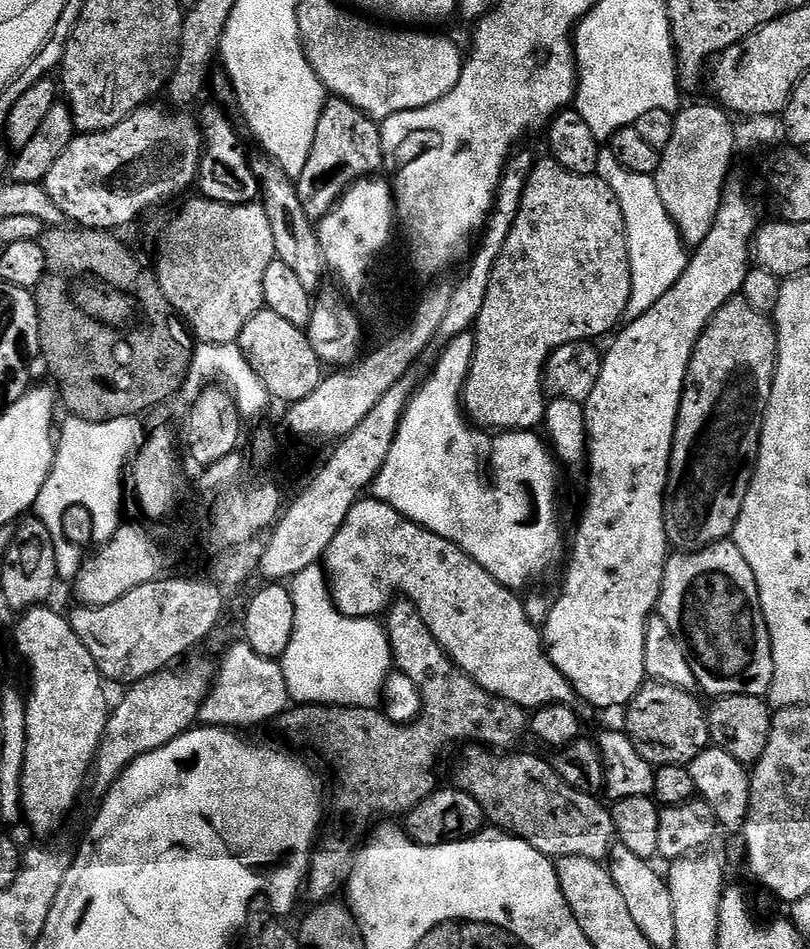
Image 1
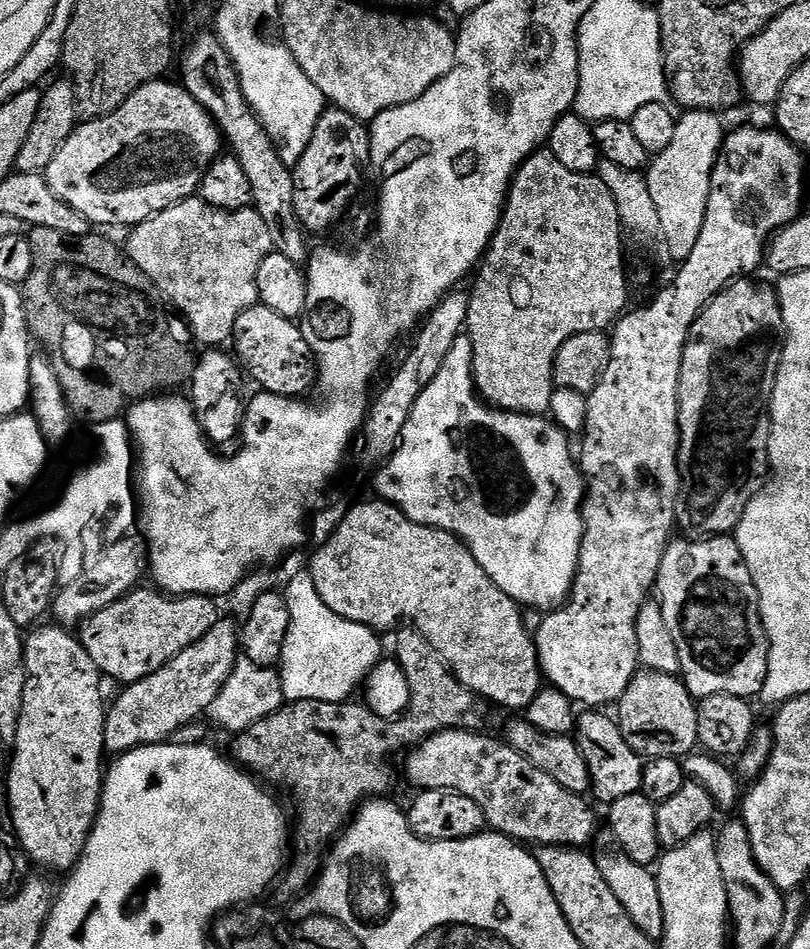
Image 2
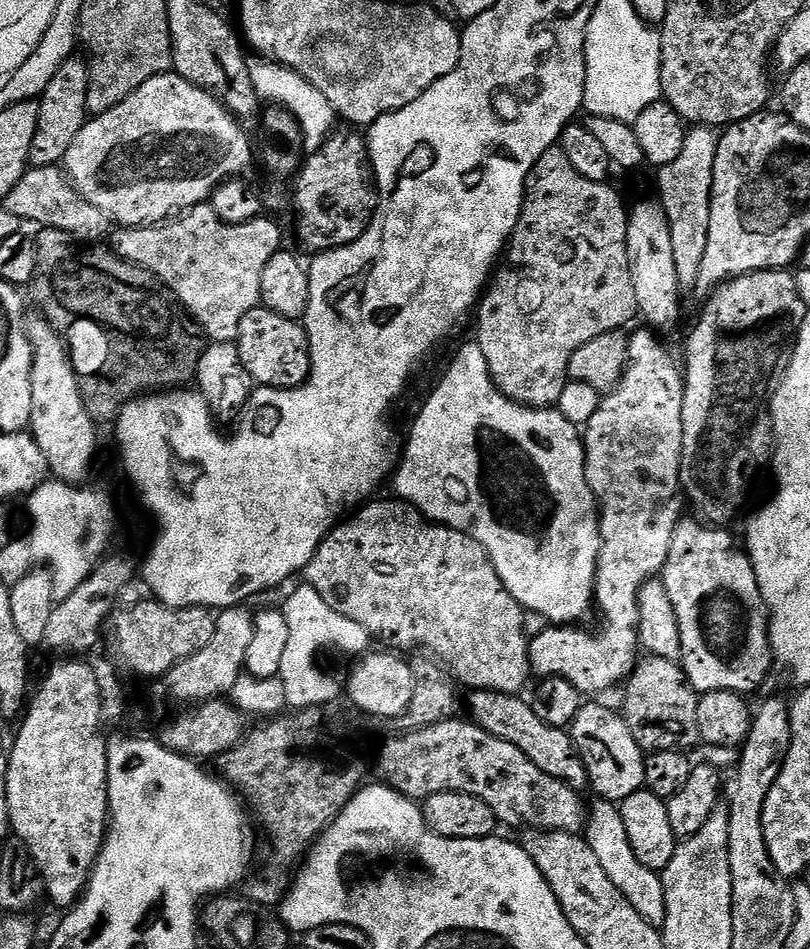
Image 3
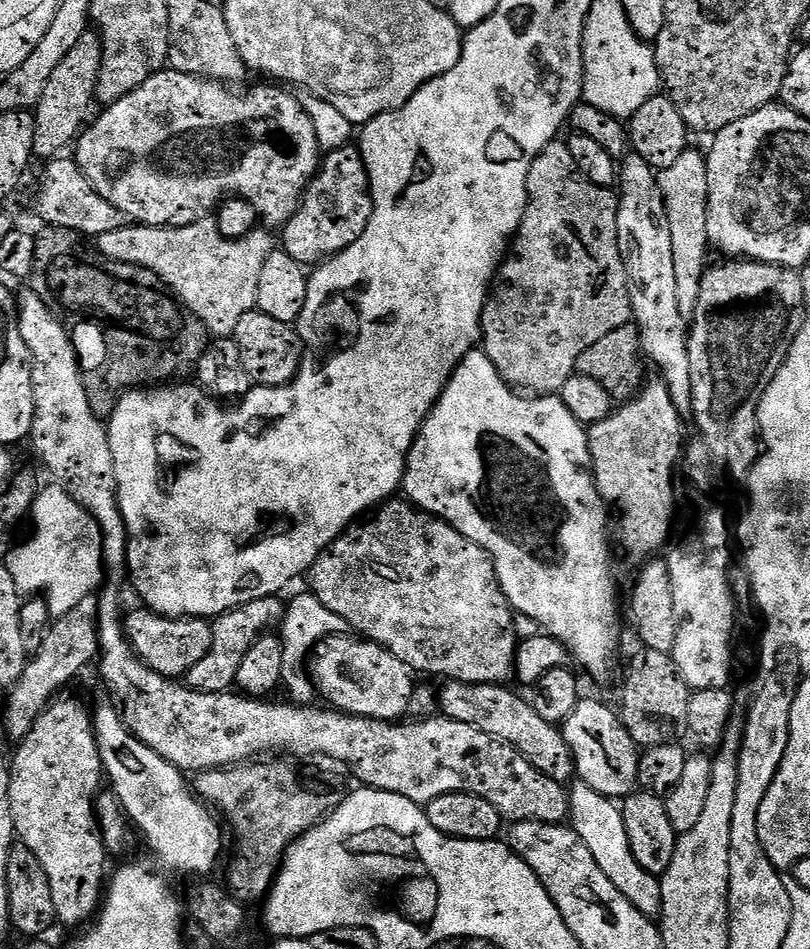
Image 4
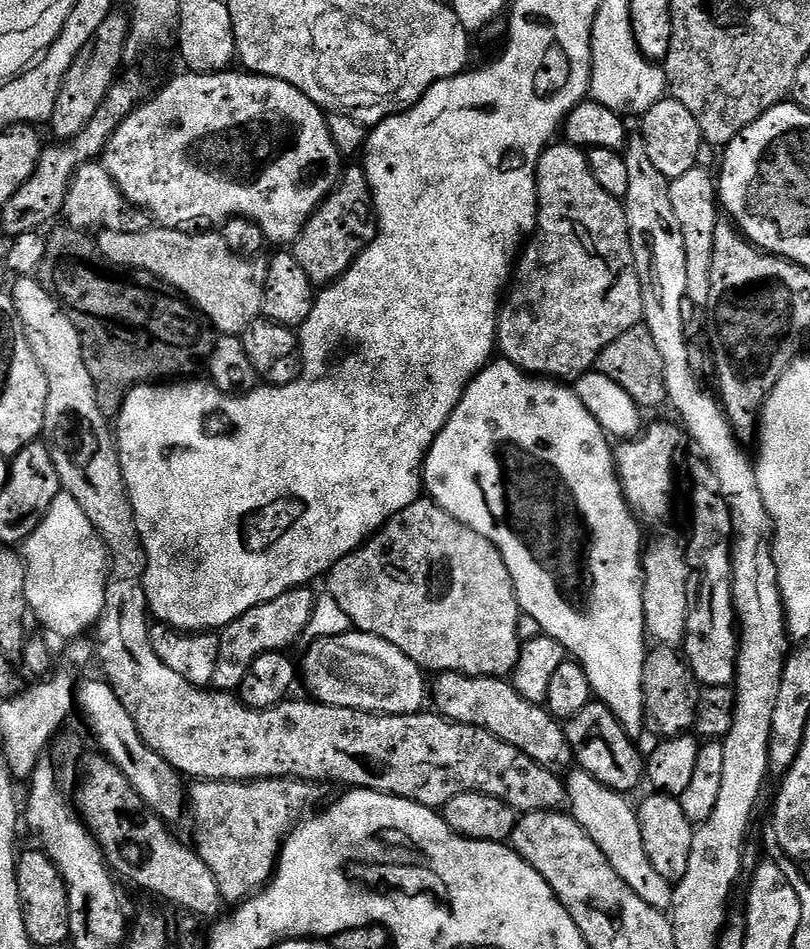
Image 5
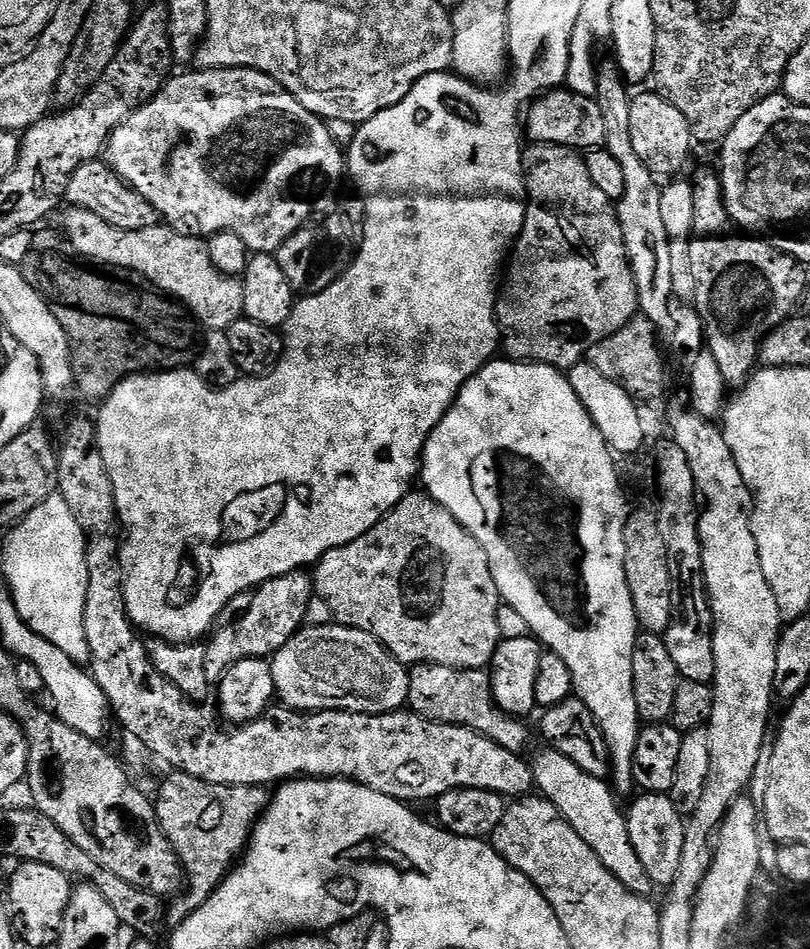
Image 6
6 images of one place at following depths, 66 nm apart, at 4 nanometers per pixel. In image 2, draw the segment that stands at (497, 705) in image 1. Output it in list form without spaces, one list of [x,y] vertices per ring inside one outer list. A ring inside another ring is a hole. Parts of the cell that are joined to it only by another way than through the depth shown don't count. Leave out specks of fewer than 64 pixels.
[[[412,626],[401,627],[395,636],[394,659],[397,664],[404,667],[406,682],[410,682],[412,691],[412,703],[408,705],[408,710],[403,716],[387,720],[371,712],[364,702],[339,704],[317,700],[293,700],[285,703],[284,707],[269,717],[254,722],[244,732],[235,733],[233,740],[236,741],[232,744],[232,752],[230,751],[231,759],[253,776],[263,778],[269,785],[277,784],[278,787],[285,788],[296,799],[294,851],[291,853],[290,863],[274,885],[276,900],[280,904],[291,905],[317,882],[326,861],[326,850],[331,849],[334,841],[348,827],[361,805],[369,800],[389,795],[388,791],[392,788],[392,759],[399,752],[407,753],[434,734],[451,728],[480,730],[485,727],[483,725],[485,705],[480,697],[466,686],[462,686],[462,682],[458,682],[456,675],[444,663],[438,650],[430,646],[426,637]]]

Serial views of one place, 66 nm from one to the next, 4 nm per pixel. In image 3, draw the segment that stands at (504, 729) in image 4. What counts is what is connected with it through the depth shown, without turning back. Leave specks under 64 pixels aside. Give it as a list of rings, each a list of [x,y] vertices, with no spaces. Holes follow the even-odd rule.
[[[472,690],[468,695],[468,712],[472,723],[486,730],[494,738],[502,738],[502,742],[510,742],[510,746],[518,746],[542,774],[550,774],[550,778],[558,778],[567,788],[583,793],[589,787],[586,766],[574,746],[571,735],[565,729],[546,726],[538,714],[534,714],[531,703],[519,695],[510,696],[490,690]]]

